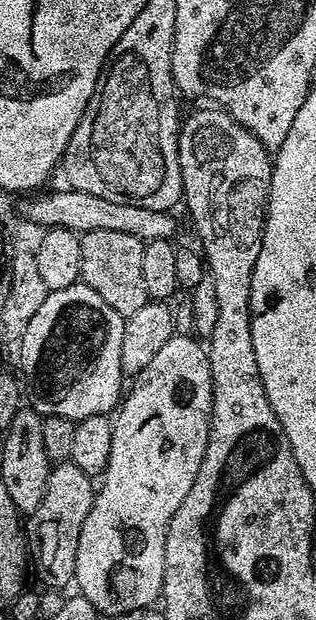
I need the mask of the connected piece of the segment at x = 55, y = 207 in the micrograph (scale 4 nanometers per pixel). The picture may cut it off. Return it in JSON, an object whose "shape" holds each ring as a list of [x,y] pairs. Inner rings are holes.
{"shape":[[[72,188],[64,191],[54,191],[51,195],[40,193],[31,196],[30,201],[20,207],[21,216],[30,222],[44,226],[69,228],[81,235],[94,232],[98,229],[114,229],[115,232],[130,233],[141,239],[141,242],[150,240],[172,239],[175,236],[176,221],[171,212],[142,209],[138,206],[119,205],[114,201],[94,197],[93,194],[82,193]]]}

